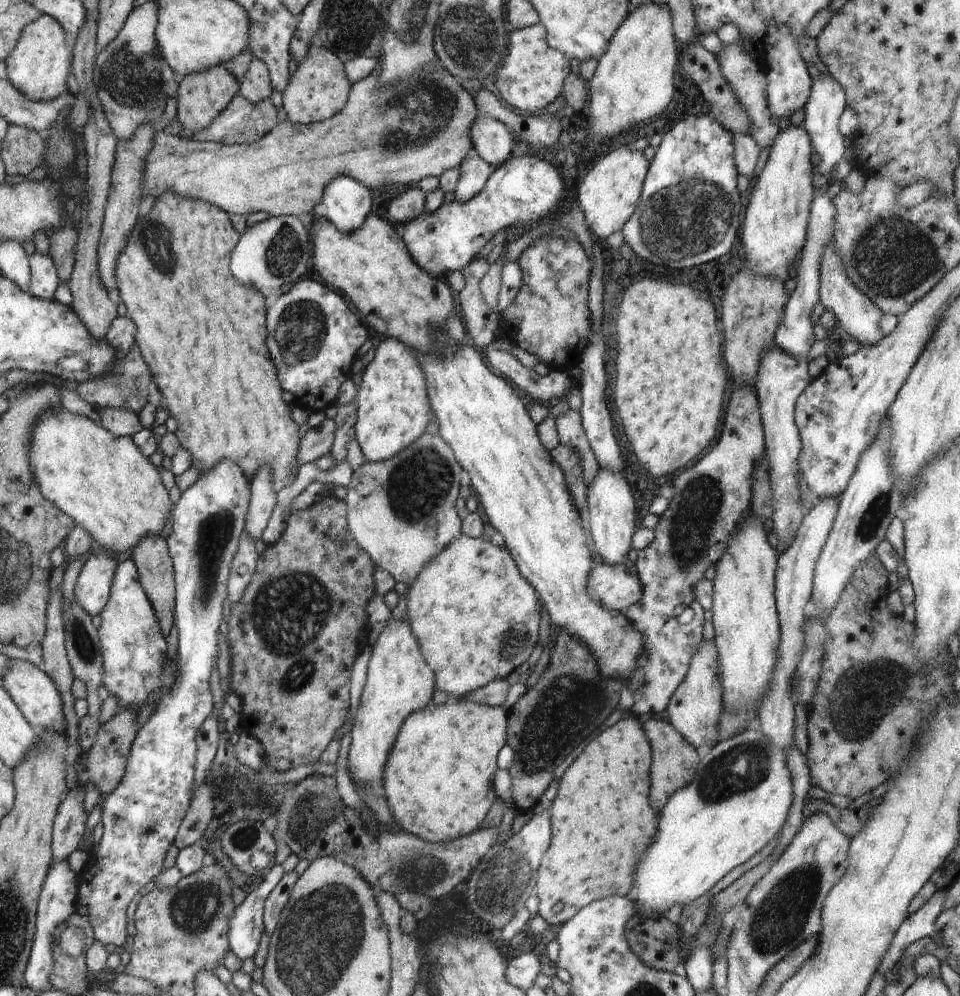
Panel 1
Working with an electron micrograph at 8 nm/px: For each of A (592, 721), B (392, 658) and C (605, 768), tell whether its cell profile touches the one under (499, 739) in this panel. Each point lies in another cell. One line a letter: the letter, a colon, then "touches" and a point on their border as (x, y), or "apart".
A: touches (507, 725)
B: touches (420, 709)
C: apart

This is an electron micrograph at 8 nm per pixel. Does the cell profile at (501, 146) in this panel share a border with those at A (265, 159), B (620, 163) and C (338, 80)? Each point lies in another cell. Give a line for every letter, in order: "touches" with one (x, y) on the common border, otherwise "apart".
A: touches (470, 132)
B: apart
C: apart

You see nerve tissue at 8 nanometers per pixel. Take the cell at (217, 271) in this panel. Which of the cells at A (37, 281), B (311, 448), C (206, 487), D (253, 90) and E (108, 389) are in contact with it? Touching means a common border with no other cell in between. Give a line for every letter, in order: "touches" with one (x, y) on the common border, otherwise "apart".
A: apart
B: touches (295, 459)
C: touches (234, 462)
D: apart
E: touches (144, 360)

